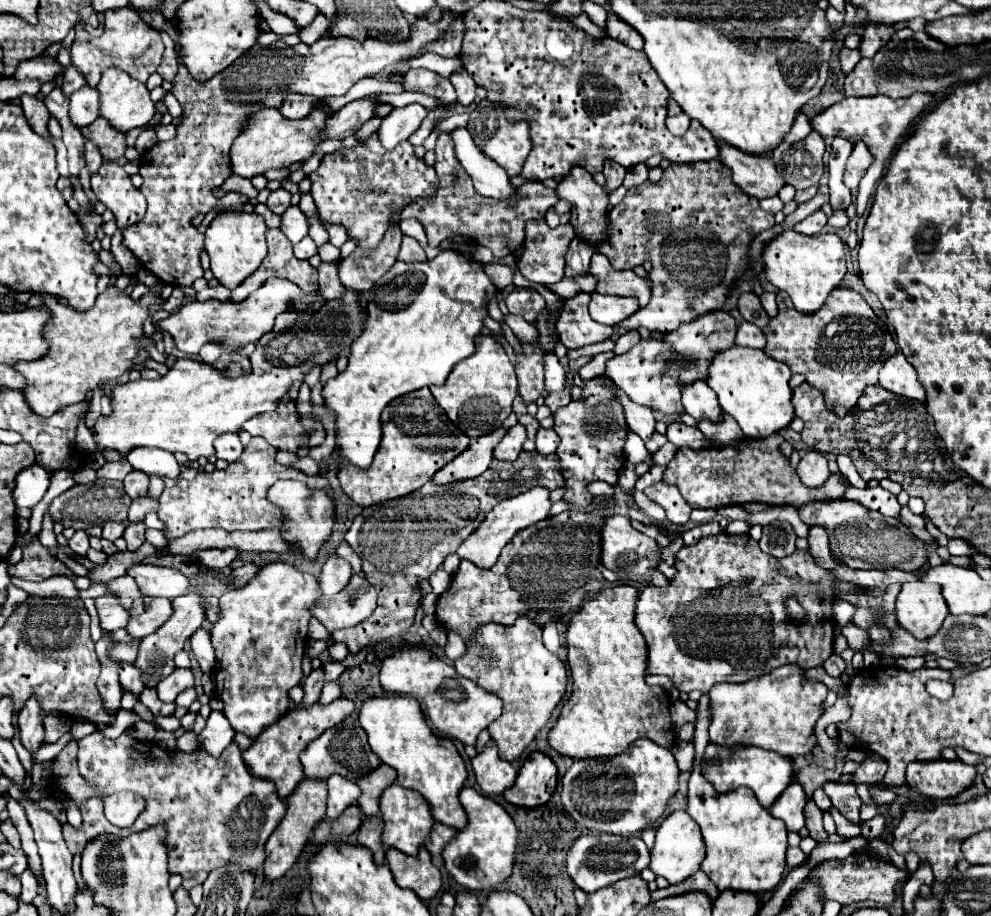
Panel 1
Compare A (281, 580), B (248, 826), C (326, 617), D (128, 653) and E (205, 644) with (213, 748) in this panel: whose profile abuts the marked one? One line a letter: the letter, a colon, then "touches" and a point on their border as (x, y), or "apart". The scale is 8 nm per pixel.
A: touches (228, 721)
B: touches (213, 754)
C: apart
D: apart
E: apart

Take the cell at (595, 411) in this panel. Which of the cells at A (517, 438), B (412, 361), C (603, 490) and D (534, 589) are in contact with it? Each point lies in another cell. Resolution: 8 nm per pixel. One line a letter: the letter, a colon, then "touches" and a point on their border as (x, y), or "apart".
A: apart
B: apart
C: touches (596, 480)
D: touches (580, 509)

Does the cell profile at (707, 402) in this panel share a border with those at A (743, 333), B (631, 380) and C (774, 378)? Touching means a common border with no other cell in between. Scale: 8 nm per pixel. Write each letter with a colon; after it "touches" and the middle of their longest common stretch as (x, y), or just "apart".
A: apart
B: touches (679, 389)
C: touches (715, 393)

